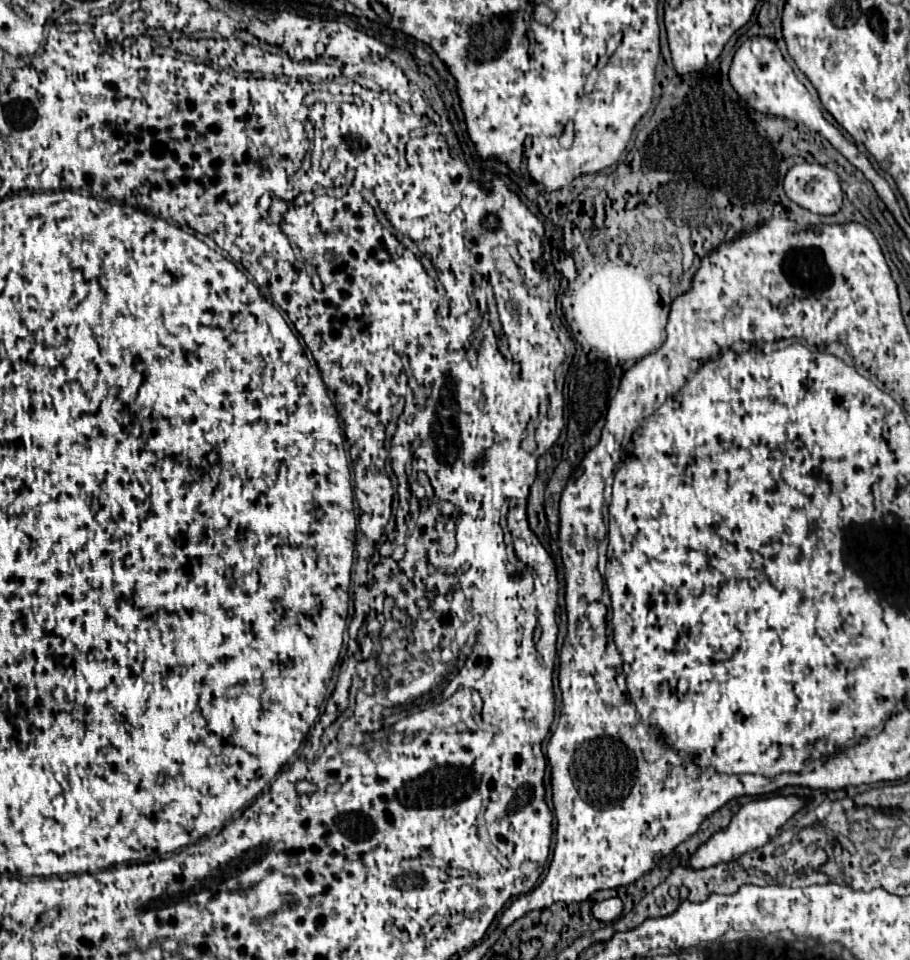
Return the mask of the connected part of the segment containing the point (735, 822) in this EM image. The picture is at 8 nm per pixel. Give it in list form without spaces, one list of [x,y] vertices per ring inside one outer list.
[[[776,795],[776,797],[766,797],[766,799],[756,799],[746,803],[730,821],[728,829],[718,831],[716,835],[710,837],[708,843],[704,843],[692,857],[690,857],[690,865],[694,869],[702,869],[702,867],[712,867],[716,863],[722,861],[730,861],[736,859],[744,853],[750,853],[762,845],[766,845],[768,841],[772,841],[778,831],[782,829],[782,825],[794,817],[802,807],[806,807],[806,799],[798,797],[798,795]]]

